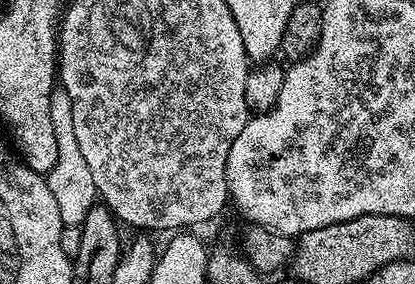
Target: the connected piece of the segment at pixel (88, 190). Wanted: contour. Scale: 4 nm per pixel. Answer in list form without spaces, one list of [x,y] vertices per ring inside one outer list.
[[[61,87],[55,88],[51,96],[49,119],[53,119],[53,135],[57,135],[57,157],[45,180],[53,200],[57,202],[61,223],[64,226],[82,226],[85,215],[89,215],[89,211],[97,204],[97,194],[89,163],[85,163],[85,155],[81,155],[81,143],[77,143],[77,134],[73,132],[73,99],[69,99]]]

